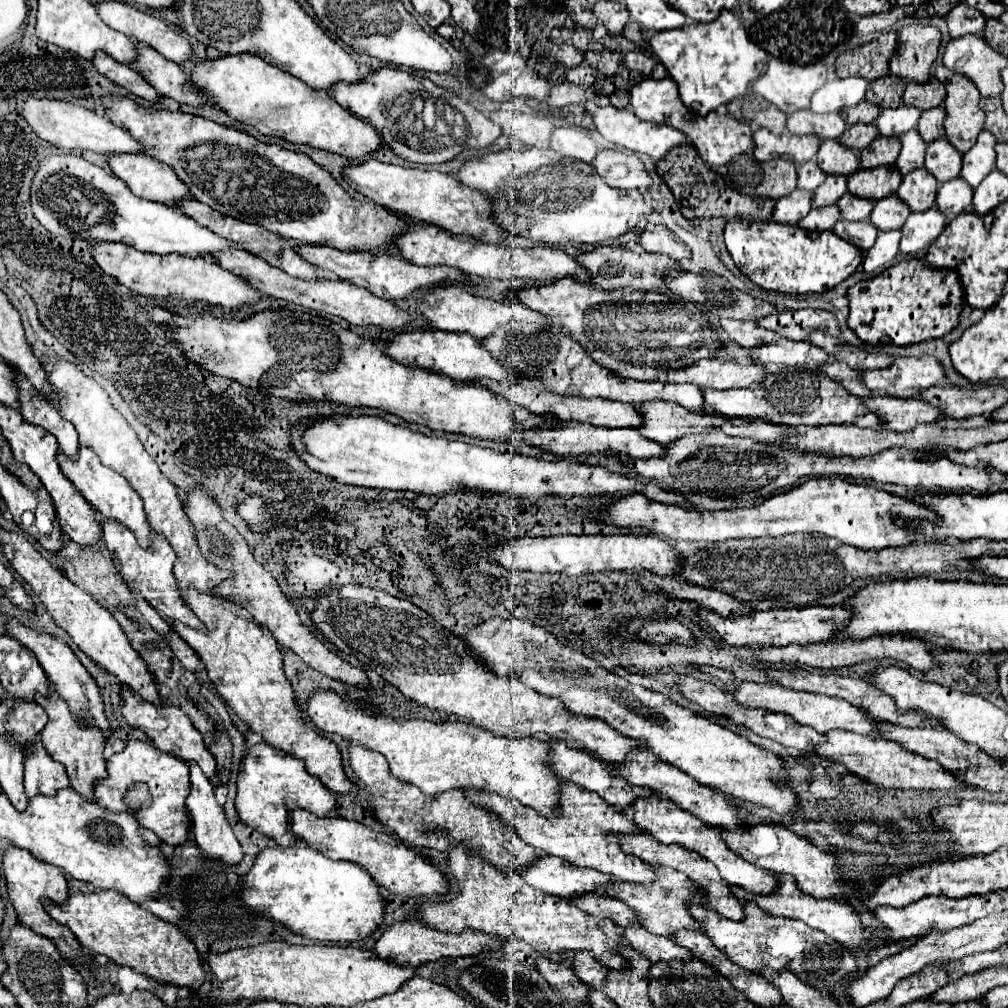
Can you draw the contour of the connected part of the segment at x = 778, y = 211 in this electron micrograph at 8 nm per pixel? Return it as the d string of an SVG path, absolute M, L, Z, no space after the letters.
M797 188L791 194L777 200L773 220L781 224L797 224L803 216L809 214L811 208L813 208L813 192Z

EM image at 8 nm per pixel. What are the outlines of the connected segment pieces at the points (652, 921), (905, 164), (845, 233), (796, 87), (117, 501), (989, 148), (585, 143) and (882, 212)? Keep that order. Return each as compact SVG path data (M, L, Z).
M661 866L655 870L655 882L651 884L637 884L637 882L609 882L605 884L605 894L611 896L611 898L621 898L637 916L637 920L649 930L649 932L655 932L655 934L663 934L663 936L671 936L673 932L677 930L699 930L697 924L693 924L685 904L687 900L695 900L695 902L701 902L701 896L697 892L697 886L683 874L683 872L677 872L669 866Z
M909 130L901 136L901 154L895 162L897 170L901 174L907 174L915 168L921 168L923 166L923 160L925 160L925 150L927 150L927 144L925 140L921 138L921 134L917 130Z
M839 220L833 226L833 232L837 236L841 236L843 240L849 240L857 248L869 250L875 244L875 238L877 238L879 230L871 222L847 222L847 220Z
M771 58L767 72L763 76L759 76L753 82L753 92L761 94L765 100L769 100L771 104L775 104L777 108L781 108L787 114L793 114L795 110L803 110L809 108L809 100L813 96L813 92L817 88L821 88L827 82L827 66L823 62L815 62L809 66L799 66L781 58Z
M81 446L79 448L79 454L77 458L69 458L65 452L59 452L57 454L57 462L59 462L59 468L61 472L65 474L65 478L83 494L83 498L93 504L97 510L103 512L105 518L113 518L113 520L119 520L121 524L125 524L129 530L133 530L133 534L139 538L139 544L149 544L149 534L151 534L151 528L147 524L147 518L145 518L145 510L143 510L143 500L139 498L139 494L129 486L129 482L117 474L115 470L111 468L105 468L93 450Z
M981 132L975 146L963 154L963 168L961 178L967 180L973 188L979 186L979 182L995 170L995 136L991 132Z
M557 128L551 136L551 148L561 156L571 156L583 162L591 162L597 156L595 142L575 128Z
M893 194L893 196L887 196L885 200L877 200L871 212L871 222L879 230L901 230L909 214L911 214L909 204L901 202L899 196Z

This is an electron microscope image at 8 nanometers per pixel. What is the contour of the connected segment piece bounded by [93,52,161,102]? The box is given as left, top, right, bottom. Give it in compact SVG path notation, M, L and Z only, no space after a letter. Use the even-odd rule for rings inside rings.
M97 52L97 56L93 58L93 64L103 76L113 80L115 84L121 84L123 88L127 88L129 92L133 92L139 98L145 98L149 102L157 102L161 98L161 94L155 88L151 88L137 70L127 68L125 64L113 60L109 54Z

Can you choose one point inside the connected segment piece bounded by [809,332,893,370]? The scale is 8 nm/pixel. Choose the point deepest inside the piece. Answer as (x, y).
(856, 357)

